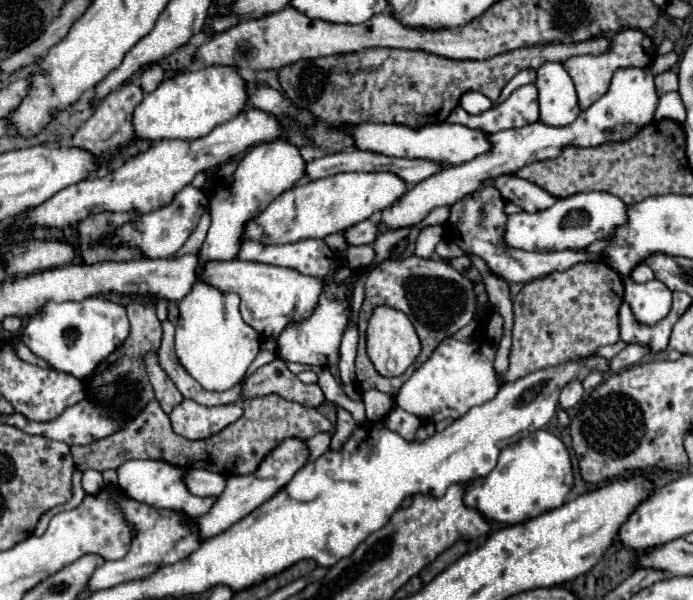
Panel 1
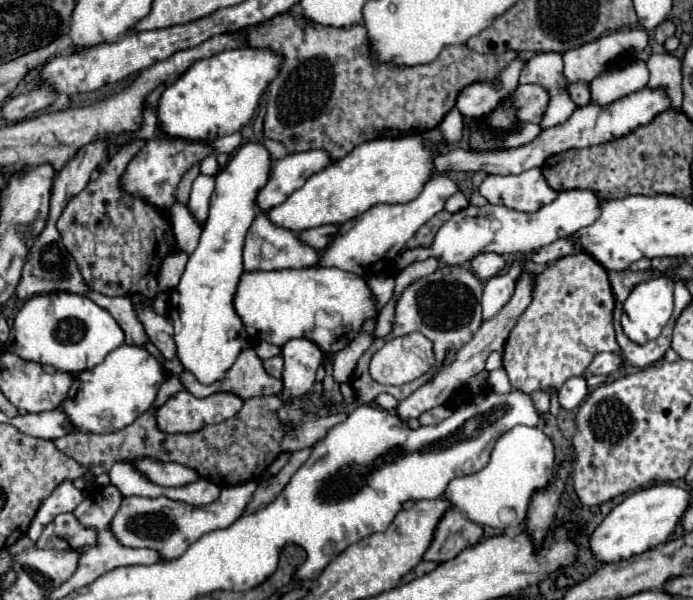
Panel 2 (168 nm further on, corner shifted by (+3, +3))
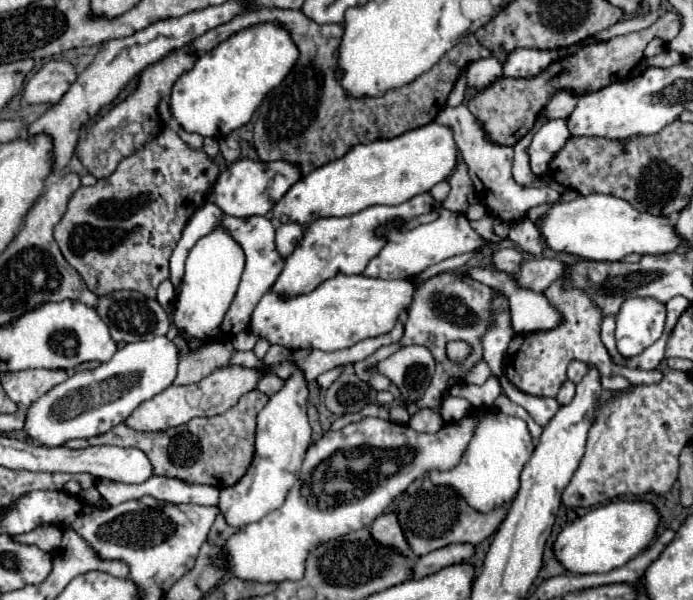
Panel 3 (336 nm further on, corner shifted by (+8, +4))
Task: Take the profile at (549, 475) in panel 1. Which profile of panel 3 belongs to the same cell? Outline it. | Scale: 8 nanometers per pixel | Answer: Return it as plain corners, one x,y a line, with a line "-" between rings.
501,412
481,414
475,436
465,450
461,462
447,472
431,472
429,478
435,486
449,486
459,492
477,512
491,512
499,506
509,506
519,490
519,474
527,460
533,456
533,438
521,418

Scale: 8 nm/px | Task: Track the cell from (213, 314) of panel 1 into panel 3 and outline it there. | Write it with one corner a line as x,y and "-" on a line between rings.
217,224
191,248
185,262
185,276
179,284
179,292
175,296
171,312
171,322
181,336
199,342
221,336
219,328
237,292
243,274
243,264
243,250
239,248
239,244
235,244
233,236
227,232
227,228
223,228
223,224

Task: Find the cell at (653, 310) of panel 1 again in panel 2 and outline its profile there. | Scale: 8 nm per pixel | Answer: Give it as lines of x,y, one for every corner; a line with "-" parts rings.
656,279
632,289
622,313
622,329
630,341
644,345
662,333
672,315
672,289
674,281
668,279

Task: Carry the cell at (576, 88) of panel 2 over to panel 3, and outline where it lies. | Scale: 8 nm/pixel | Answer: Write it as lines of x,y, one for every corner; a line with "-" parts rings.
557,92
545,104
545,108
541,112
541,118
543,116
547,116
547,118
567,118
573,112
577,100
579,100
579,96
575,96
573,92

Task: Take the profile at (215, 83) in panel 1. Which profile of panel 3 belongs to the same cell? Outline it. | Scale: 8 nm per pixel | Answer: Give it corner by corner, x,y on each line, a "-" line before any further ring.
259,24
253,28
241,30
235,36
231,36
229,40
225,40
223,44
219,44
217,48
213,48
211,52
205,52
203,56
199,56
195,66
175,82
175,86
171,90
171,104
169,104
171,116
179,122
179,126
185,132
197,132
203,138
209,136
209,138
221,140
251,120
253,112
257,110
261,100
267,96
267,92
277,88
283,82
283,78
289,74
297,56
299,56
299,52
297,52
297,46
293,44
289,32
279,26

